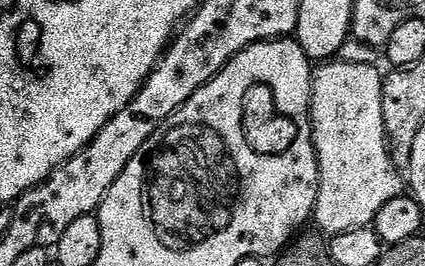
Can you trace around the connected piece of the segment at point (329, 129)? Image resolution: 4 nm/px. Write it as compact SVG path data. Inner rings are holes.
M335 61L332 65L318 66L311 86L311 123L315 131L315 147L319 155L319 198L313 214L314 224L331 229L332 234L348 230L362 230L375 220L377 211L389 199L400 196L405 181L400 170L391 162L391 150L385 131L383 114L383 83L385 77L363 61Z

